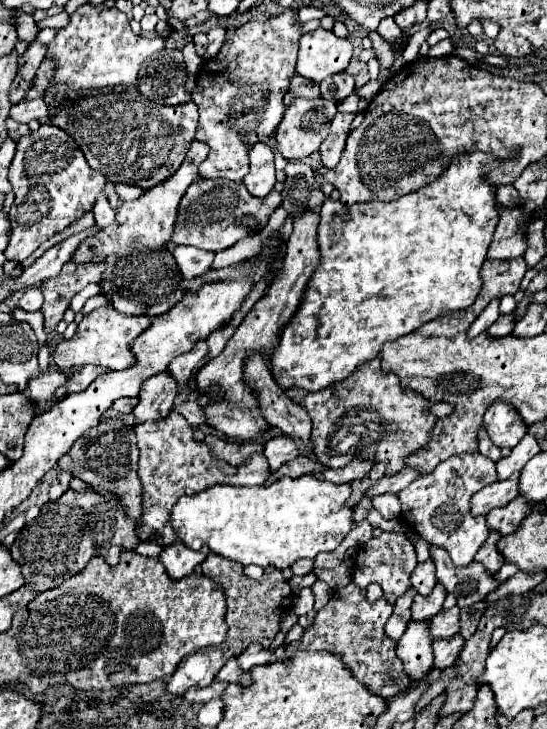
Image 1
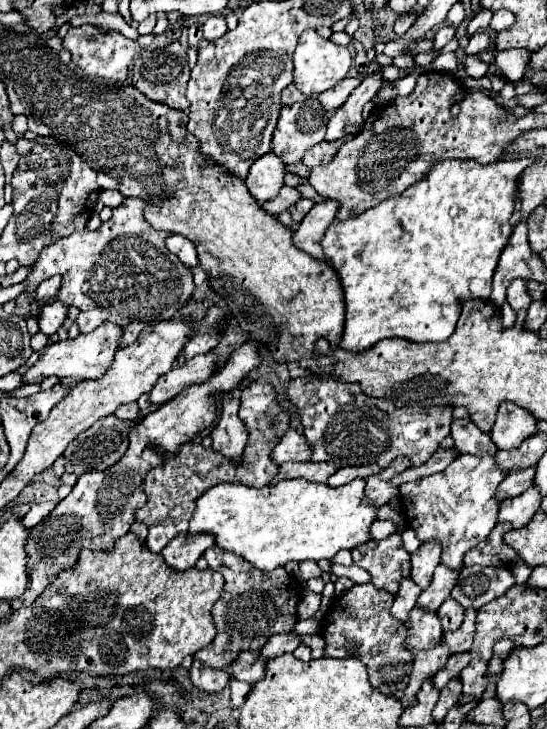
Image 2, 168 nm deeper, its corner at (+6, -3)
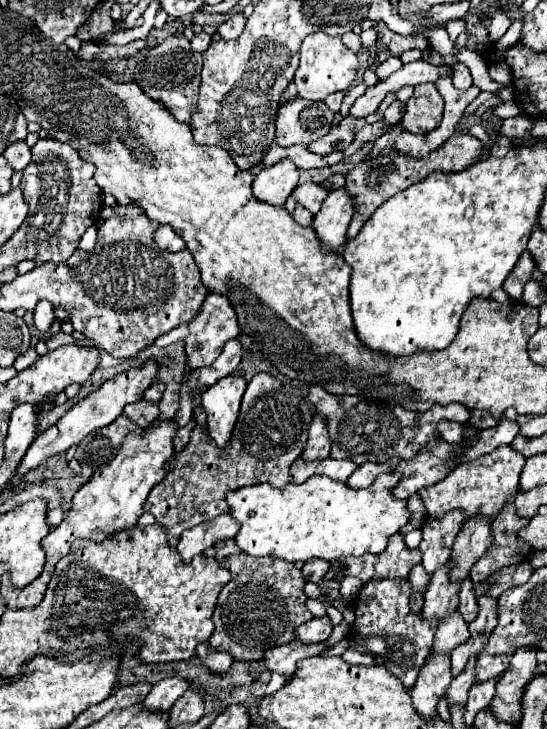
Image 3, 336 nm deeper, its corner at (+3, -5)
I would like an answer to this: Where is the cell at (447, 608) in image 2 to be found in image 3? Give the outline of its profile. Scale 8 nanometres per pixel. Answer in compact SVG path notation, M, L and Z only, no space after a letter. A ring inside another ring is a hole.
M464 580L460 586L460 606L458 610L462 612L462 616L472 622L478 614L478 600L476 600L476 592L474 592L474 582L472 580Z

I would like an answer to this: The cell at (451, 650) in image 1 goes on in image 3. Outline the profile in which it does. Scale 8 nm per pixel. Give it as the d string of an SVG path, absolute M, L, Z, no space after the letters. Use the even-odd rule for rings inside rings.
M480 596L478 604L480 604L480 612L478 612L478 618L470 624L470 636L490 634L498 620L498 600L496 598Z

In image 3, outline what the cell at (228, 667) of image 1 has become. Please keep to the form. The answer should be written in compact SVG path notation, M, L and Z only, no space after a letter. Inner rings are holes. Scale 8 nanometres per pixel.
M294 640L294 642L288 642L288 644L280 646L280 648L272 648L272 652L268 652L268 656L264 658L264 664L272 672L278 672L278 674L294 674L298 660L320 656L328 648L330 646L326 642L304 644L304 642L296 642Z

